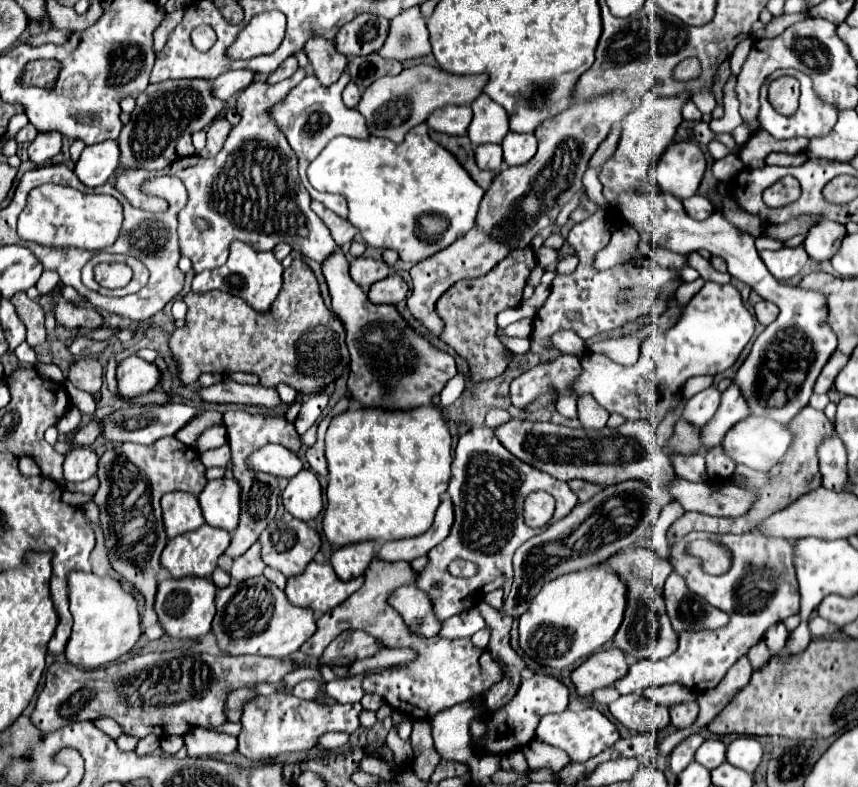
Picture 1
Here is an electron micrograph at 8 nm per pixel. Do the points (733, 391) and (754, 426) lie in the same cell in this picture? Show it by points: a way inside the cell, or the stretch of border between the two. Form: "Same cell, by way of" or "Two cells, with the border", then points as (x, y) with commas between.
Two cells, with the border (720, 445), (728, 430), (749, 416)

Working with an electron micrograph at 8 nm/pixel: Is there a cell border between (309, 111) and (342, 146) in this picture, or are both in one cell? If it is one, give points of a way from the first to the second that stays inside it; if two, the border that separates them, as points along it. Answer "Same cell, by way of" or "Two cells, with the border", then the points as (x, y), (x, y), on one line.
Two cells, with the border (347, 201), (345, 196), (341, 194), (316, 190), (307, 178), (307, 167), (322, 152), (332, 138), (349, 136), (350, 138), (366, 139), (371, 135)

